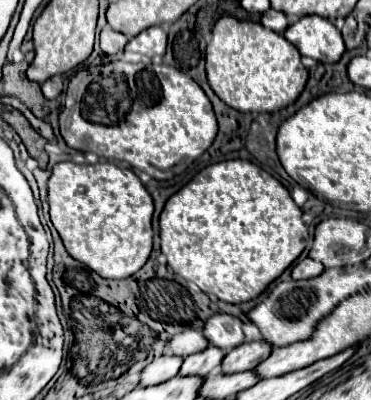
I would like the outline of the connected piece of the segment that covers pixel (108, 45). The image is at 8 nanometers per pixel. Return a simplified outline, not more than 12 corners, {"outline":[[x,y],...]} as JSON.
{"outline":[[113,28],[101,30],[101,50],[117,54],[127,38]]}

